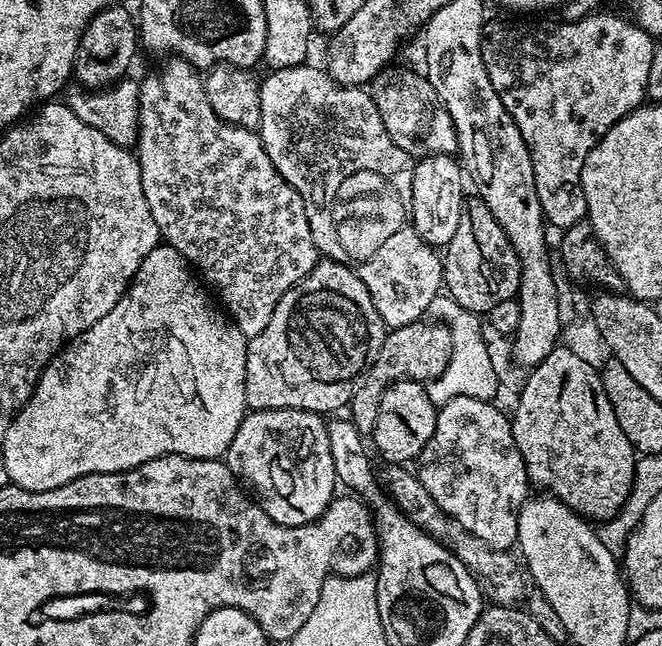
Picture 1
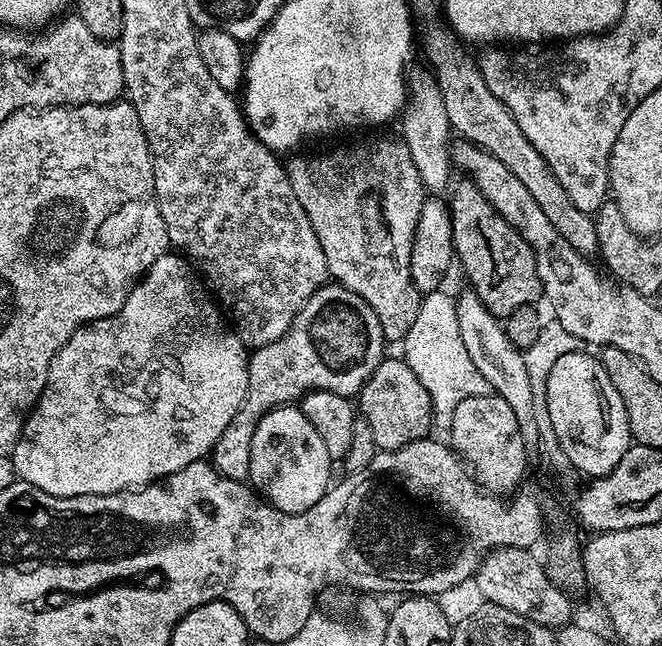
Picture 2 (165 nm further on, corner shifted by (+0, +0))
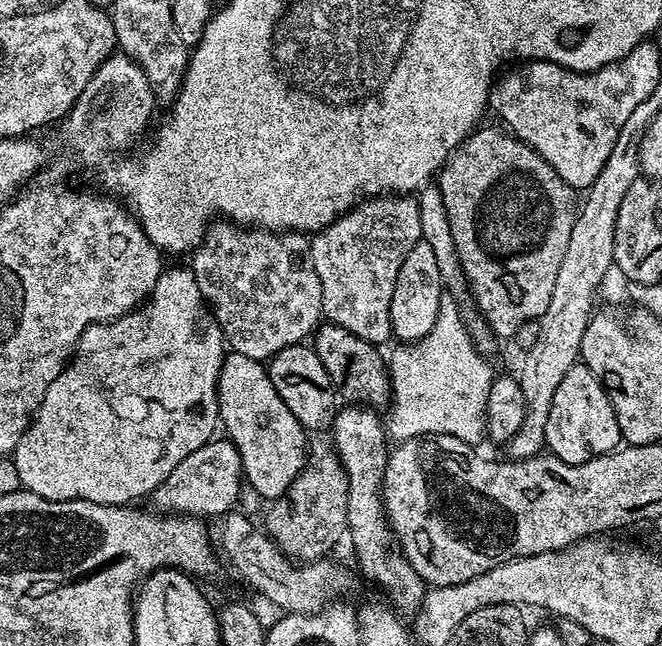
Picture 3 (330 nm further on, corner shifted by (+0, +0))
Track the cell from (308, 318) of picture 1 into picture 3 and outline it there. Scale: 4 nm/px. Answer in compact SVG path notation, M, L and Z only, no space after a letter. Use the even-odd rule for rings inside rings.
M213 438L198 446L194 454L186 454L186 458L182 458L182 462L170 470L165 480L152 491L150 504L164 514L219 518L237 507L244 483L240 451L227 438Z

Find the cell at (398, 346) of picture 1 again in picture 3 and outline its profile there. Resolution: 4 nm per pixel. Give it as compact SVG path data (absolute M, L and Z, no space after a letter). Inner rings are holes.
M335 454L324 456L321 460L309 463L300 472L300 477L289 486L284 495L271 501L267 505L268 517L265 518L262 528L267 535L271 536L276 547L284 553L285 556L297 562L311 562L313 560L322 560L329 555L328 551L339 542L345 539L348 527L348 478L344 463L340 457Z

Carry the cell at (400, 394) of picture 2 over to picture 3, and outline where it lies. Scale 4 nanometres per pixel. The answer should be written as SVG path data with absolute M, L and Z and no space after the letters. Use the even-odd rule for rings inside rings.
M324 322L314 333L314 347L322 366L332 376L333 384L338 386L338 392L345 401L355 402L360 406L371 406L380 410L392 398L392 378L389 365L380 357L381 349L377 345L356 337L348 329L331 322Z

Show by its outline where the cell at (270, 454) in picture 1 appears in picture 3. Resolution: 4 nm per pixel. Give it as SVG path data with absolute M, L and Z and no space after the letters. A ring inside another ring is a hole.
M229 351L222 362L220 381L218 382L218 402L220 403L220 424L226 431L227 439L240 451L240 461L244 467L244 478L247 485L260 498L271 502L284 495L290 485L300 477L306 466L304 455L308 452L309 433L290 414L290 406L278 398L278 390L274 390L274 382L270 382L267 367L254 358L246 358L246 354Z

